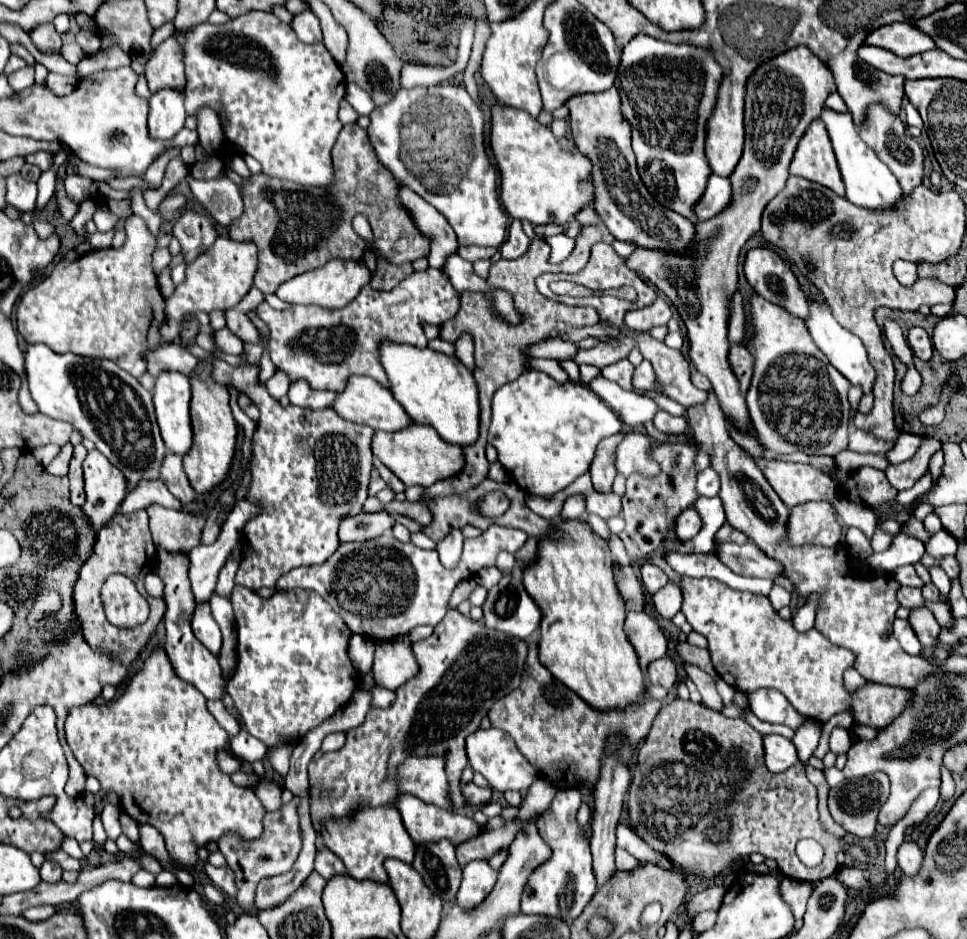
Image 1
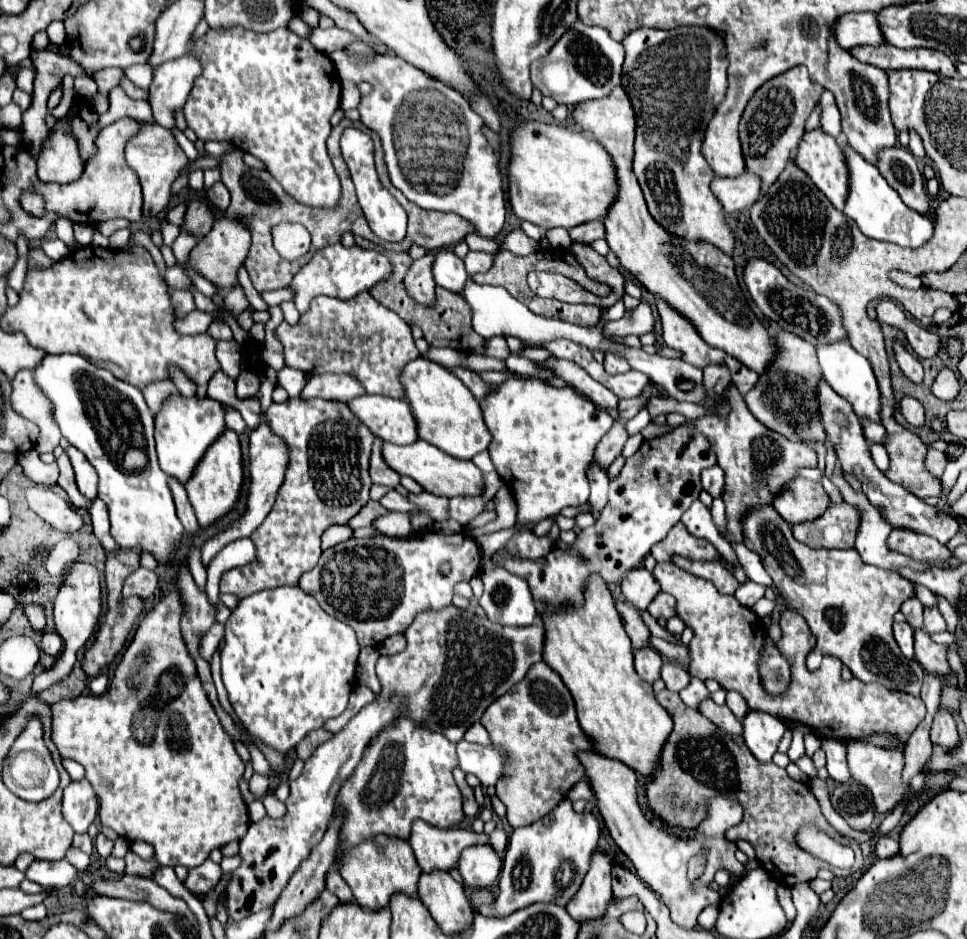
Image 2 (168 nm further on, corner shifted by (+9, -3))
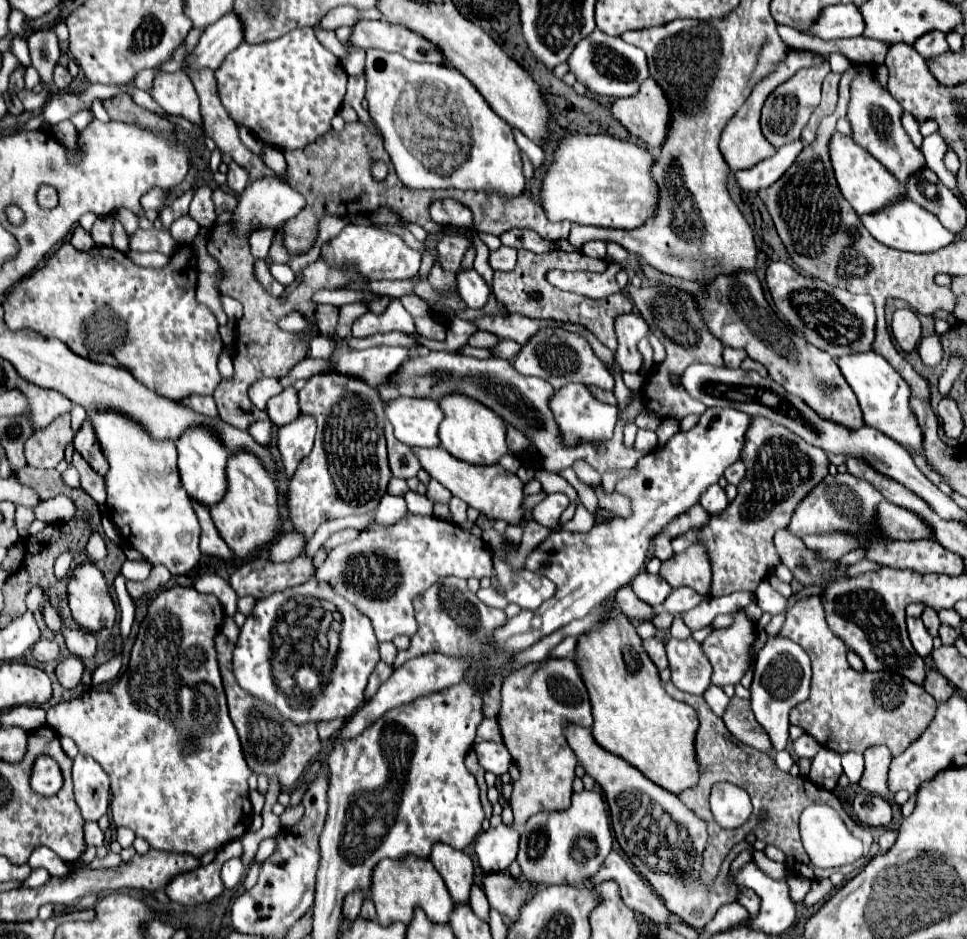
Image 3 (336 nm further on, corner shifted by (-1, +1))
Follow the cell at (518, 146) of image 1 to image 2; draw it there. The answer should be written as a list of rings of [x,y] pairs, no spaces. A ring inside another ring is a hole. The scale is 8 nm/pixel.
[[[529,121],[517,125],[509,135],[509,147],[511,147],[511,161],[507,167],[507,179],[509,179],[509,205],[513,213],[529,221],[543,231],[549,231],[553,227],[565,227],[573,229],[575,225],[603,219],[609,205],[615,197],[615,167],[607,155],[607,151],[591,137],[587,137],[581,131],[573,131],[569,127],[551,125],[551,123],[539,123]]]

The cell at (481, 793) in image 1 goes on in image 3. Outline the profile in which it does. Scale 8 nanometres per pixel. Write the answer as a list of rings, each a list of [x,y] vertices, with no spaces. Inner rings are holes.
[[[471,749],[471,751],[467,753],[467,757],[465,757],[465,765],[467,765],[467,769],[475,775],[477,783],[479,783],[479,789],[481,789],[481,803],[483,803],[483,809],[485,809],[485,817],[489,819],[489,817],[491,817],[491,803],[489,803],[489,799],[487,799],[487,785],[485,785],[485,779],[483,779],[485,769],[479,765],[479,761],[477,761],[473,749]]]

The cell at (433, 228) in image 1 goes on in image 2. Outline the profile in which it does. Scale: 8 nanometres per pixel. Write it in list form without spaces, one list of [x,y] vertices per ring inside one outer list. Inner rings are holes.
[[[439,249],[435,253],[431,269],[435,283],[455,293],[461,293],[461,285],[465,285],[465,279],[469,277],[463,259],[459,259],[451,249]]]

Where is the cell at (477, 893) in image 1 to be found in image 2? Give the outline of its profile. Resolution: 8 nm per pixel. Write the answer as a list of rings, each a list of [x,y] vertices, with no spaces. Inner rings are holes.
[[[491,845],[469,847],[461,853],[457,865],[465,887],[489,887],[497,881],[501,871],[501,857]]]

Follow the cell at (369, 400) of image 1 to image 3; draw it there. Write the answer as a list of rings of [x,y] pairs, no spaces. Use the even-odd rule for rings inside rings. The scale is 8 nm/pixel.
[[[395,399],[391,403],[385,403],[387,417],[395,429],[395,437],[401,443],[407,443],[411,447],[439,447],[439,423],[443,421],[443,411],[439,403],[433,399]]]

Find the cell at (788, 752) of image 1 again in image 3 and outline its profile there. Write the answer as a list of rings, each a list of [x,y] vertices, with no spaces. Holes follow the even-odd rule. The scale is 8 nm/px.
[[[779,635],[769,637],[765,647],[759,651],[755,661],[755,675],[751,683],[751,709],[759,725],[771,737],[775,751],[785,749],[789,741],[789,711],[809,697],[811,683],[811,661],[809,655],[789,639]]]

